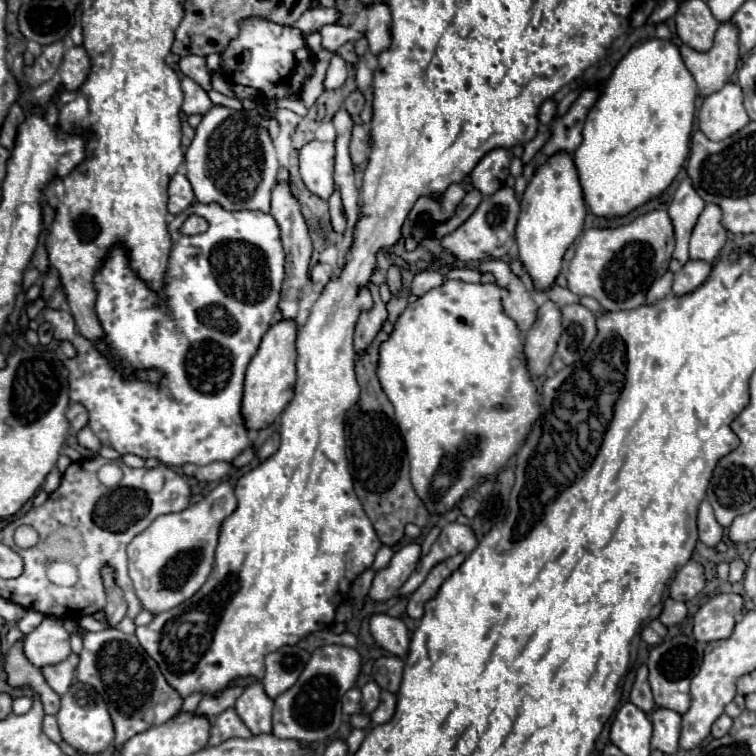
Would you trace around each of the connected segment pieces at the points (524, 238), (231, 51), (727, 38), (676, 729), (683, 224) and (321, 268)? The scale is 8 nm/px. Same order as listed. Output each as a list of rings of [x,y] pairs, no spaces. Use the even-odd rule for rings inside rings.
[[[556,152],[546,160],[546,164],[536,168],[522,194],[520,206],[522,212],[516,226],[518,256],[524,262],[528,274],[534,278],[536,288],[548,288],[554,284],[554,278],[560,272],[564,252],[584,230],[586,204],[582,198],[578,170],[568,152]]]
[[[248,18],[240,24],[240,34],[222,52],[222,70],[234,84],[246,84],[260,90],[264,98],[298,96],[304,80],[314,72],[314,60],[302,34],[290,26],[276,26],[262,18]]]
[[[726,20],[718,26],[714,44],[708,52],[682,48],[682,58],[694,76],[702,98],[720,90],[720,86],[724,86],[736,70],[736,62],[740,58],[738,34],[740,32],[732,20]]]
[[[656,708],[650,716],[650,722],[654,726],[652,748],[664,754],[676,754],[680,738],[680,714],[668,708]]]
[[[684,178],[678,186],[678,190],[674,192],[672,204],[668,208],[668,216],[672,220],[674,226],[674,238],[676,238],[676,248],[672,258],[676,258],[680,264],[686,264],[688,258],[688,240],[692,234],[692,228],[700,216],[700,212],[704,210],[704,200],[696,194],[696,190],[692,190],[692,182],[688,182],[688,178]]]
[[[316,264],[316,266],[312,268],[312,274],[310,274],[310,280],[312,280],[314,290],[320,294],[320,292],[324,290],[324,286],[330,282],[332,276],[334,276],[332,266],[328,266],[328,264]]]

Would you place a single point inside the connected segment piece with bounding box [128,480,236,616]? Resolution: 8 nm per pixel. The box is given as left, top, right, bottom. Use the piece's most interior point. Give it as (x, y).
(170, 560)

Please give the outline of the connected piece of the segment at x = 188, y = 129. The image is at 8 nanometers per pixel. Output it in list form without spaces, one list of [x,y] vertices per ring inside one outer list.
[[[180,112],[180,120],[182,120],[182,146],[184,148],[188,148],[190,146],[190,142],[192,142],[192,138],[194,138],[194,128],[186,122],[186,114],[184,112]]]

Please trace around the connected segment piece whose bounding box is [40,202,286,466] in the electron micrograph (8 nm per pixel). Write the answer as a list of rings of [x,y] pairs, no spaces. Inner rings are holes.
[[[194,202],[192,206],[188,206],[188,210],[184,210],[182,214],[174,216],[174,220],[168,224],[168,232],[172,236],[172,250],[170,251],[168,260],[168,272],[166,272],[166,284],[164,284],[164,290],[158,294],[150,288],[144,286],[144,282],[140,282],[140,278],[130,270],[128,266],[128,256],[126,256],[126,250],[116,246],[104,266],[96,272],[94,276],[94,284],[96,284],[96,290],[98,290],[98,300],[96,300],[96,314],[102,322],[102,328],[106,332],[106,340],[112,348],[112,354],[110,358],[118,360],[124,364],[124,370],[126,372],[132,372],[136,368],[156,368],[164,374],[164,380],[154,386],[152,390],[148,390],[142,382],[134,380],[134,378],[128,378],[128,380],[122,380],[122,374],[110,364],[110,360],[106,356],[102,356],[96,346],[92,342],[88,342],[86,338],[78,336],[74,332],[74,320],[68,312],[64,310],[48,310],[44,308],[42,314],[40,314],[40,322],[50,322],[54,326],[54,338],[58,340],[70,340],[74,344],[74,348],[78,350],[78,356],[72,358],[72,360],[66,360],[64,364],[68,366],[70,370],[70,400],[72,402],[82,402],[86,406],[86,410],[90,412],[92,416],[92,432],[100,438],[102,444],[106,446],[112,446],[114,450],[118,450],[122,456],[124,454],[138,454],[142,458],[158,458],[162,464],[166,466],[182,466],[182,464],[208,464],[208,462],[216,462],[216,460],[222,460],[222,462],[232,462],[242,450],[248,448],[248,430],[244,426],[244,418],[240,414],[240,408],[242,408],[242,392],[244,392],[244,372],[246,372],[246,366],[248,362],[252,360],[252,356],[256,354],[258,346],[260,346],[260,340],[262,336],[266,334],[266,330],[270,328],[270,322],[272,322],[272,316],[278,308],[278,298],[280,298],[280,286],[282,286],[282,280],[284,280],[284,264],[286,264],[286,256],[284,256],[284,248],[282,248],[282,240],[280,240],[280,228],[276,224],[276,220],[270,216],[270,214],[264,214],[264,212],[248,212],[248,210],[238,210],[238,212],[226,212],[224,208],[220,208],[218,204],[200,204],[200,202]],[[188,216],[202,216],[204,220],[208,220],[208,230],[204,234],[198,234],[198,236],[186,236],[186,234],[180,234],[180,226],[182,222],[188,218]]]

